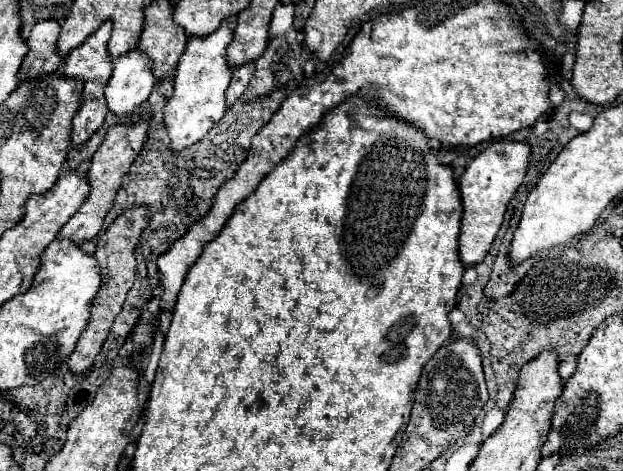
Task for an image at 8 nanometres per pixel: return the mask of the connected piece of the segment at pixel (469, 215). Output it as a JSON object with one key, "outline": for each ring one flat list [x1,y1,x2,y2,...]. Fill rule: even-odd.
{"outline":[[494,141,488,145,478,157,474,157,466,171,462,173,458,185,462,191,462,229,460,229,460,259,466,265,480,263,492,247,496,233,502,225,506,207,514,197,516,189,522,185,524,175,528,171,530,145,516,141]]}

